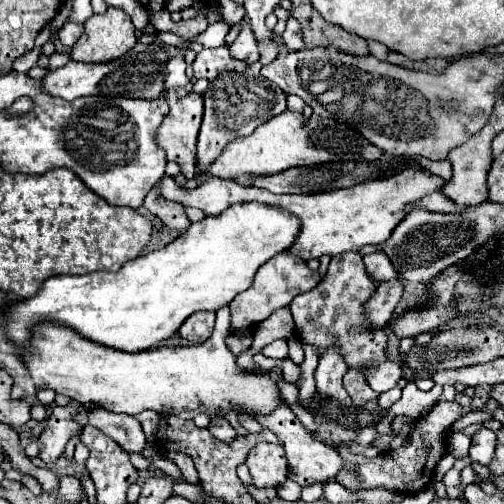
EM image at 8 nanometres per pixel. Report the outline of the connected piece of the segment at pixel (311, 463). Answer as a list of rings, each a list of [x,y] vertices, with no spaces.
[[[279,402],[279,406],[269,414],[269,416],[261,416],[253,414],[253,418],[267,430],[271,430],[285,446],[287,452],[287,460],[289,460],[289,478],[293,478],[297,484],[305,486],[305,484],[313,484],[313,482],[325,482],[325,480],[333,480],[335,474],[341,468],[355,468],[353,464],[345,464],[339,456],[339,452],[335,448],[327,448],[325,444],[321,444],[301,422],[299,418],[291,412],[291,408],[283,402]]]

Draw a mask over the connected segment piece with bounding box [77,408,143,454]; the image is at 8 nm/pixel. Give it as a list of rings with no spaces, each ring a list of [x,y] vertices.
[[[95,408],[87,414],[79,414],[77,422],[81,426],[95,426],[127,452],[127,454],[143,454],[143,430],[135,416],[125,416],[117,412],[109,412],[103,408]]]

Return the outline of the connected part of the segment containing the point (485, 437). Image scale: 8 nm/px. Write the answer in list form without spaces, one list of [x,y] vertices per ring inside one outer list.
[[[481,428],[477,434],[473,434],[471,438],[471,450],[469,450],[469,458],[473,462],[479,462],[483,466],[487,466],[493,458],[495,452],[495,432]]]

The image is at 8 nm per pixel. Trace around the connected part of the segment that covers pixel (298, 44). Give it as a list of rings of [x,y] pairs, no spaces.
[[[287,20],[287,30],[283,32],[283,42],[287,44],[289,50],[299,50],[303,48],[303,30],[299,28],[299,20]]]

